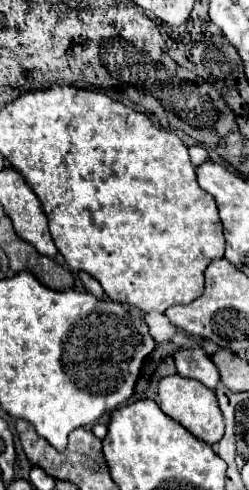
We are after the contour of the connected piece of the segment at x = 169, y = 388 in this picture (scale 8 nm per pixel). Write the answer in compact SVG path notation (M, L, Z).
M178 374L166 376L158 384L158 400L160 400L160 408L170 418L178 420L198 440L202 440L202 442L212 446L212 444L216 444L222 438L222 434L224 434L224 420L222 420L222 412L218 408L218 398L202 382L180 378Z

